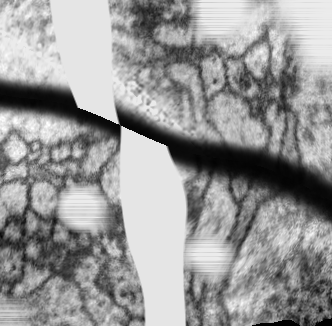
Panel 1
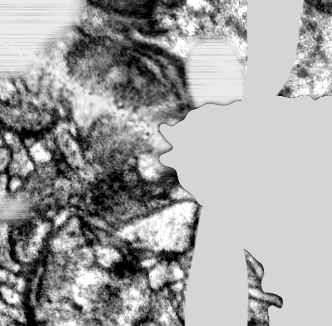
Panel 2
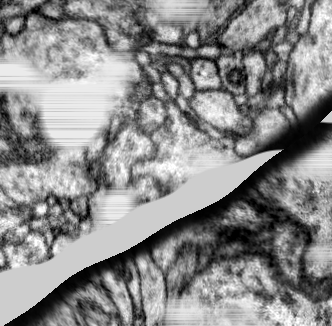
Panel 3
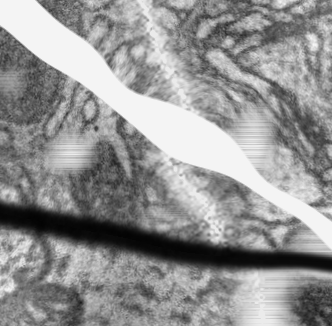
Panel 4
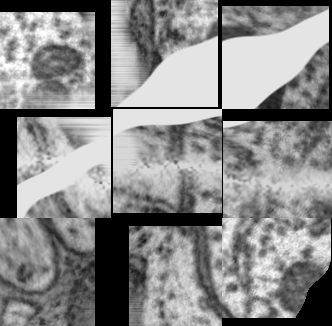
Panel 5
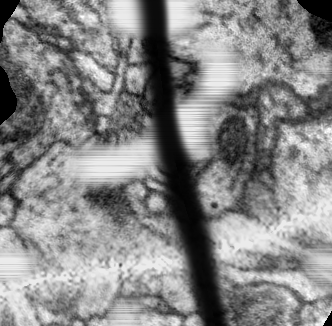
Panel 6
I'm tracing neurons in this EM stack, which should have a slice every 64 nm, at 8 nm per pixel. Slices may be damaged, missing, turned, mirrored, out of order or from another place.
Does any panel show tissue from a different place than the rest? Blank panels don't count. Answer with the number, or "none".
5

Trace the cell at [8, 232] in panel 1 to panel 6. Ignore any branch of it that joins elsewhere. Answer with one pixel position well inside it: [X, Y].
[195, 324]

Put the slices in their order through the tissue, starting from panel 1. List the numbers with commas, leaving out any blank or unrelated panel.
1, 3, 6, 4, 2

